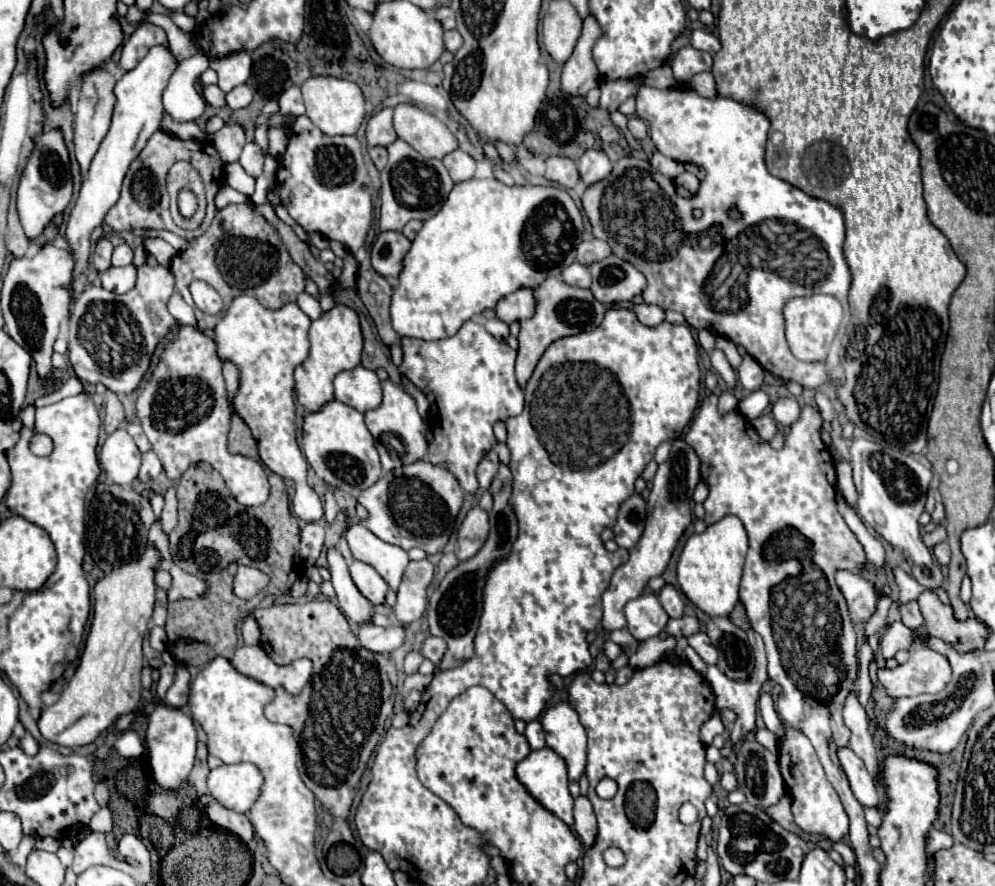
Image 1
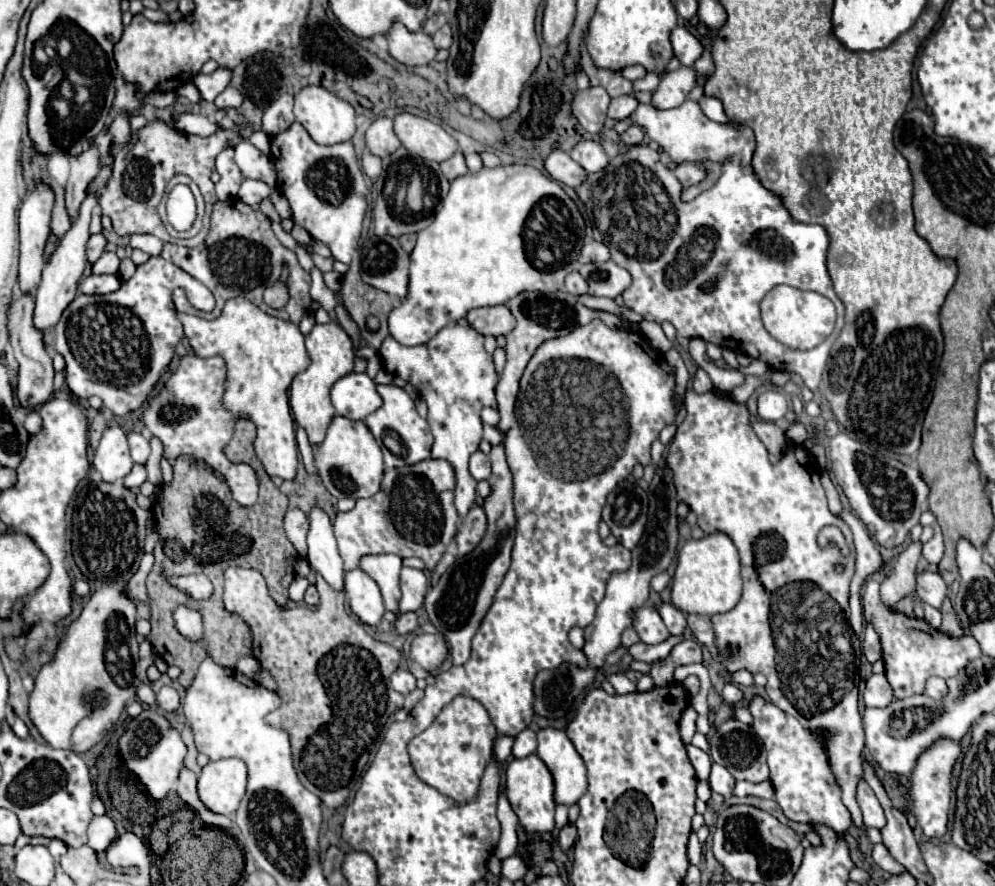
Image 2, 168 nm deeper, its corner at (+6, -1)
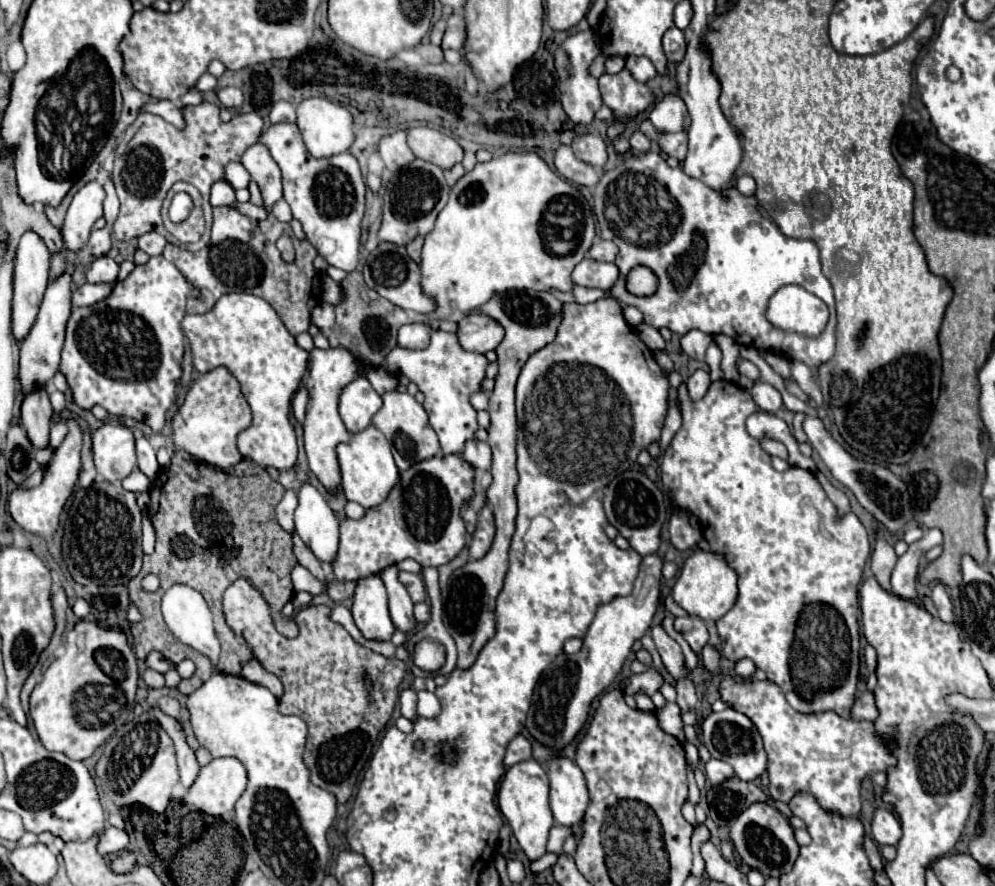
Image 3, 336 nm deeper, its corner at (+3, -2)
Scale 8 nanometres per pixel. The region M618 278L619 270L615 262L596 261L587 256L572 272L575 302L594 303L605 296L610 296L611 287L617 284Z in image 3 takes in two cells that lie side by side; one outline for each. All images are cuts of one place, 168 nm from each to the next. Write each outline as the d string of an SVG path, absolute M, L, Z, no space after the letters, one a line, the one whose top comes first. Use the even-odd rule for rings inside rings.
M589 256L576 265L571 276L575 285L599 289L605 296L610 296L611 287L617 284L618 278L615 262L596 261Z
M575 285L575 287L573 287L573 295L575 302L579 304L594 303L605 297L604 291L589 287L581 287L579 285Z

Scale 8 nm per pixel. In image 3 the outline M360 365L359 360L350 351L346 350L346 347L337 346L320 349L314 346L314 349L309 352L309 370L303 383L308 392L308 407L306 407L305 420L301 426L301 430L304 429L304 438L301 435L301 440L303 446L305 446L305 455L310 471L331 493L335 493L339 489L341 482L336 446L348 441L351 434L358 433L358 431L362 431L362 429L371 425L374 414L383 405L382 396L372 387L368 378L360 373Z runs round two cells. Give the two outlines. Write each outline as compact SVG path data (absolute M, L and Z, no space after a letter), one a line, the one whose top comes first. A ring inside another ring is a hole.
M314 346L314 349L309 352L309 370L303 383L308 392L308 407L301 426L301 430L304 429L304 438L301 435L301 440L305 446L310 471L331 493L339 489L341 482L336 446L345 443L351 436L339 415L340 392L350 381L359 377L360 365L359 360L346 350L346 347L320 349Z
M365 375L350 381L339 397L339 415L349 433L358 433L371 425L374 414L383 405L382 396L372 387Z

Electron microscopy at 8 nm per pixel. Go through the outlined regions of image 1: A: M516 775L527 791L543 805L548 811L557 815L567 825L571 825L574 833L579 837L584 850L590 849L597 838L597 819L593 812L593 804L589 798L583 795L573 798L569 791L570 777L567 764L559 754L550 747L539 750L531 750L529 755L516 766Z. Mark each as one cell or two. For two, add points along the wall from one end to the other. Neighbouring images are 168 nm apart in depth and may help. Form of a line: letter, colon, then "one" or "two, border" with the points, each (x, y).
A: two, border (574, 798), (572, 812), (572, 825)

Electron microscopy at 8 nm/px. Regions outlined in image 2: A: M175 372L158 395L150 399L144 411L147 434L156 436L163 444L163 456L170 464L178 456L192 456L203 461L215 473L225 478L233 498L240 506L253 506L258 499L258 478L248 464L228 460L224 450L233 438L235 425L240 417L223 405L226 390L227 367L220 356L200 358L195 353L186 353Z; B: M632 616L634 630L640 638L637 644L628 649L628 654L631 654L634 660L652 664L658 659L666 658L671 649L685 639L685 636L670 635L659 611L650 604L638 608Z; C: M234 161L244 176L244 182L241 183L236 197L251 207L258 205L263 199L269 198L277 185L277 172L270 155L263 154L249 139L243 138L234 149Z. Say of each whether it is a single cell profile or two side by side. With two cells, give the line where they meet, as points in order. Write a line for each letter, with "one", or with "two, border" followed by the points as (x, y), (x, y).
A: one
B: two, border (670, 635), (665, 641), (657, 644), (647, 644), (640, 641)
C: two, border (244, 179), (262, 180), (273, 189)

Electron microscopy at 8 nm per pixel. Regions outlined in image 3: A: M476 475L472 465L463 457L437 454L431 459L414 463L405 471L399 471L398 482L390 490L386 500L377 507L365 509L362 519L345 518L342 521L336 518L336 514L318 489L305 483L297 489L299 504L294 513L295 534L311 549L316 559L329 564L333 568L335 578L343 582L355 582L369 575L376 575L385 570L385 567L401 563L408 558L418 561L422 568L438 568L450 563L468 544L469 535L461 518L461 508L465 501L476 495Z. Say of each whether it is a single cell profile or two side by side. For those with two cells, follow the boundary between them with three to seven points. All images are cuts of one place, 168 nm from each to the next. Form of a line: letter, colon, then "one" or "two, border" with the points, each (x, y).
A: two, border (339, 521), (337, 554), (332, 566)

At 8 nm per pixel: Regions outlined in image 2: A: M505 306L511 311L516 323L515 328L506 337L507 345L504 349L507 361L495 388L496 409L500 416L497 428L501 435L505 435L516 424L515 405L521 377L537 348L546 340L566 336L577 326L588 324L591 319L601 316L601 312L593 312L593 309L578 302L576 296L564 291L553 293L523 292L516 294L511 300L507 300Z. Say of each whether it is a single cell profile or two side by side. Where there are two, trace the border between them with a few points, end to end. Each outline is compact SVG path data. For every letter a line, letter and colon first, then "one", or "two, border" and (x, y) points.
A: one

